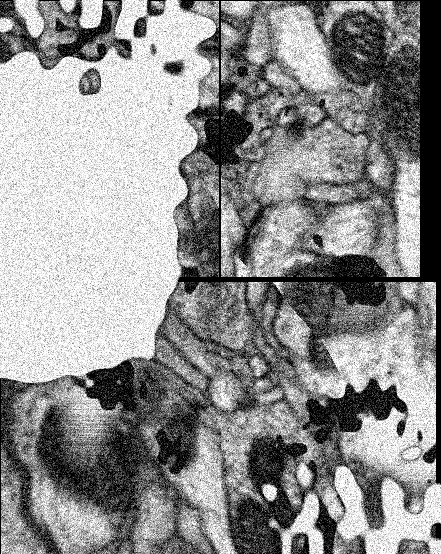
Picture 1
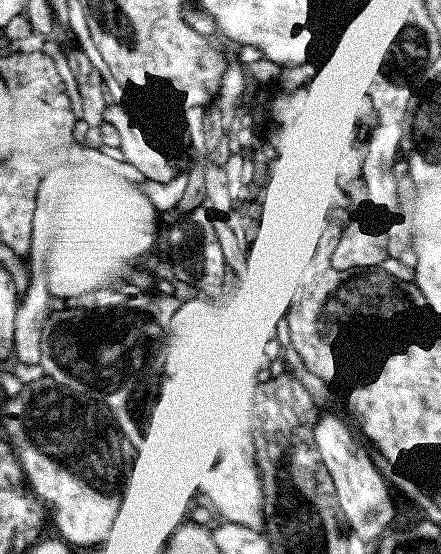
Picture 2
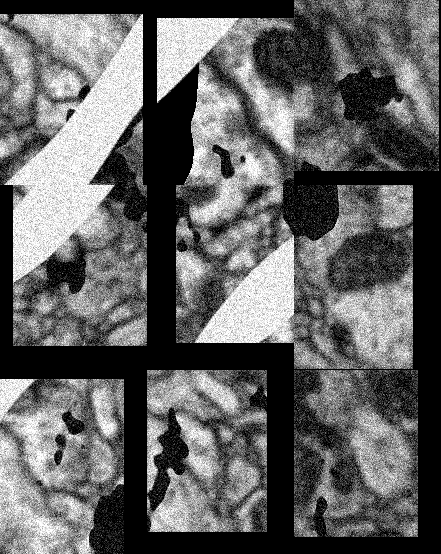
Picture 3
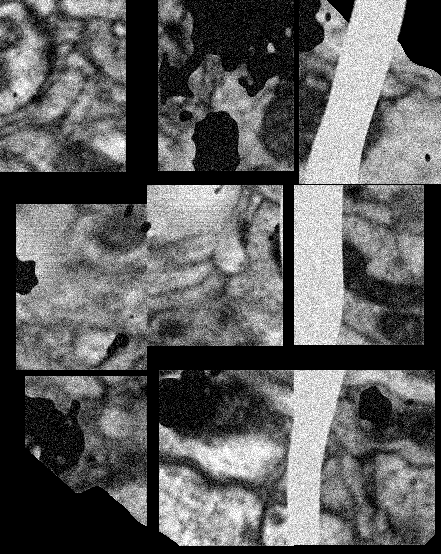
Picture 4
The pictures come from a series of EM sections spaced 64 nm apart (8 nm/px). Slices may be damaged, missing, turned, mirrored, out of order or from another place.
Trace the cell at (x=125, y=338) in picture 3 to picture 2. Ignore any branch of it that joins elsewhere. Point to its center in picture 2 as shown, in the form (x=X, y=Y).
(x=363, y=243)

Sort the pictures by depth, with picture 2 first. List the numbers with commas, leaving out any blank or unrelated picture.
2, 1, 4, 3

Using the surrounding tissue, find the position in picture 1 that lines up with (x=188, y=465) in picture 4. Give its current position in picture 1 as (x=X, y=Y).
(x=22, y=478)

